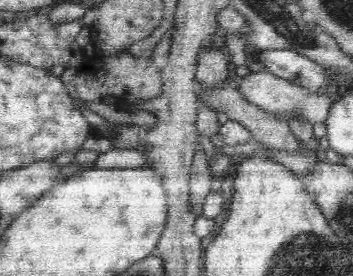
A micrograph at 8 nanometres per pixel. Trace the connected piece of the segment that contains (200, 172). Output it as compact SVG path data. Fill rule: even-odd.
M197 149L193 155L191 165L189 185L192 191L190 195L190 205L196 217L203 216L203 202L205 197L211 192L210 183L213 177L208 166L209 157L203 149Z

